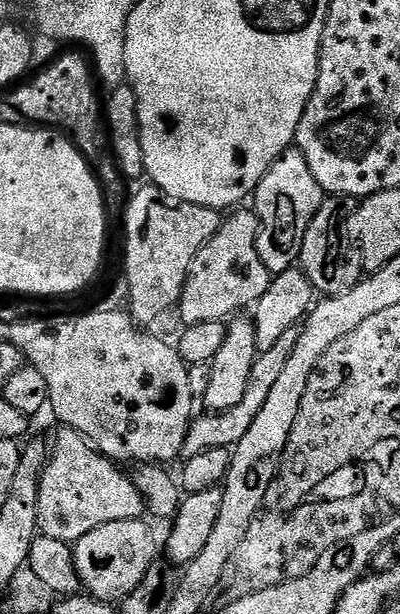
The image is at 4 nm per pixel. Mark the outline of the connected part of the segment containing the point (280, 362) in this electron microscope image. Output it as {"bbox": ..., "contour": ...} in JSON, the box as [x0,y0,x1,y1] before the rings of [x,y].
{"bbox":[184,326,301,455],"contour":[[[301,326],[290,328],[276,342],[275,348],[267,348],[264,352],[258,353],[255,364],[251,368],[251,380],[247,380],[247,396],[243,396],[243,400],[239,400],[239,404],[235,404],[235,408],[205,412],[202,413],[202,418],[201,415],[194,417],[193,422],[189,425],[185,441],[184,453],[186,455],[207,452],[207,448],[223,448],[224,446],[233,448],[236,447],[239,440],[243,440],[243,436],[247,436],[247,428],[251,428],[251,424],[255,424],[255,416],[259,416],[263,404],[267,404],[267,396],[271,396],[271,388],[275,388],[275,380],[279,380],[279,376],[283,376],[283,368],[287,368],[287,360],[291,360],[300,335]]]}

